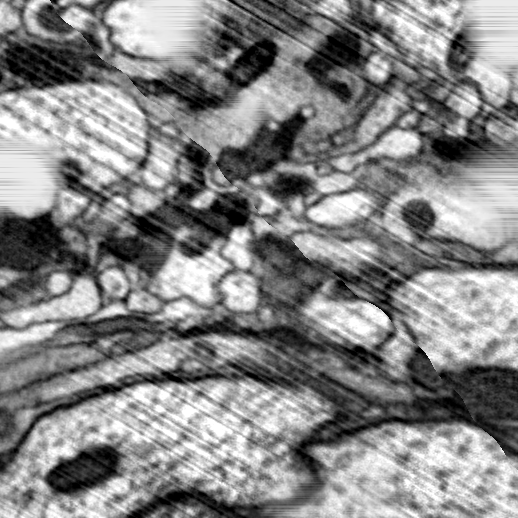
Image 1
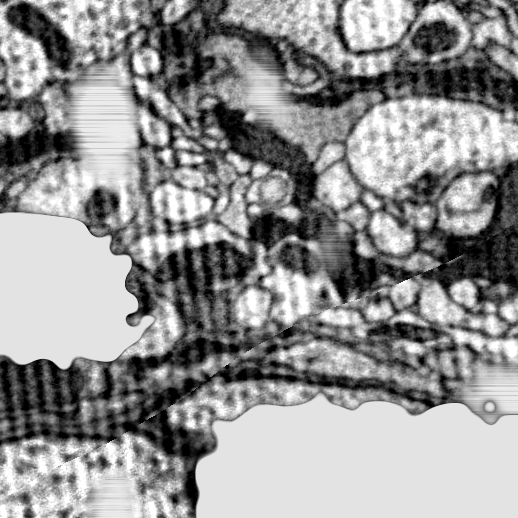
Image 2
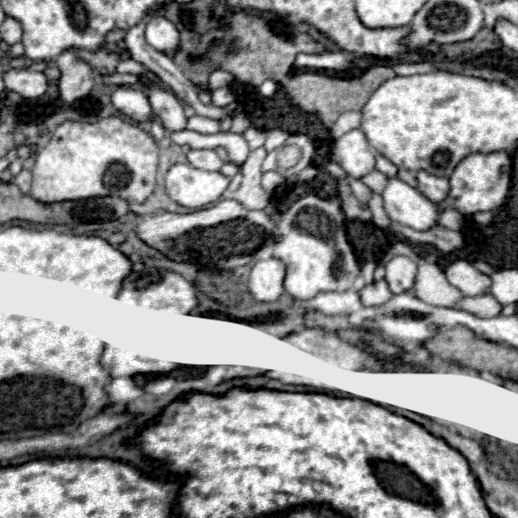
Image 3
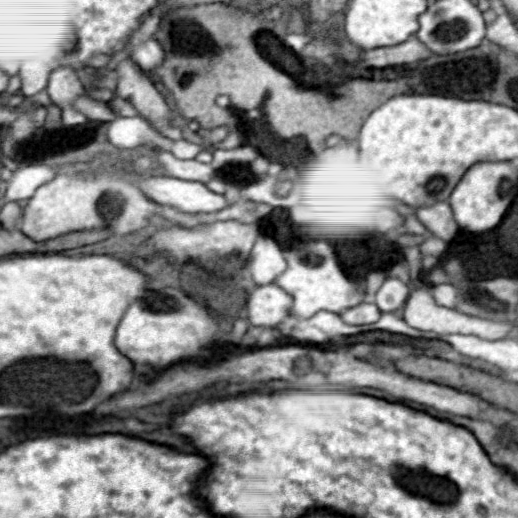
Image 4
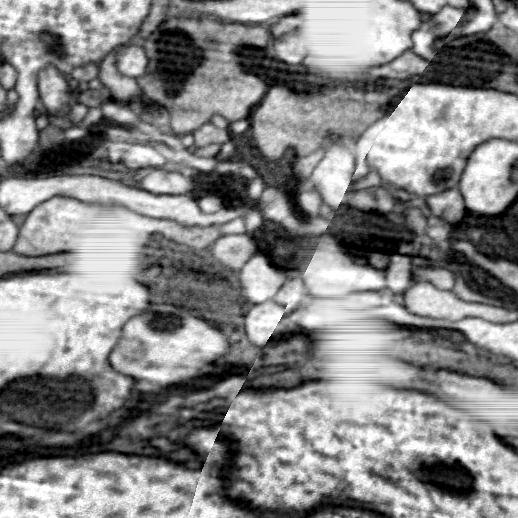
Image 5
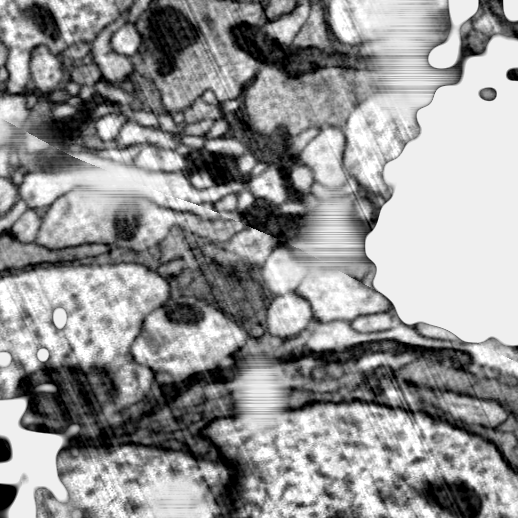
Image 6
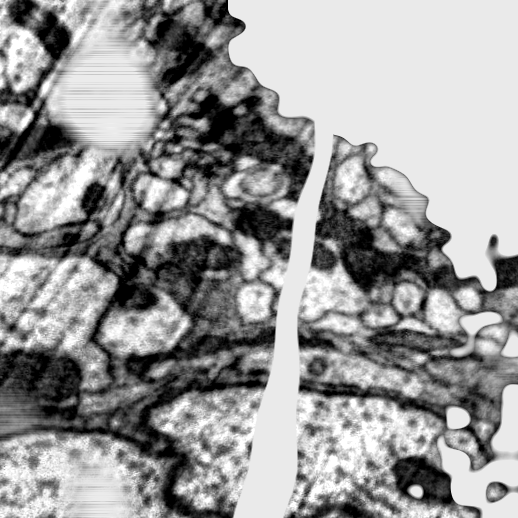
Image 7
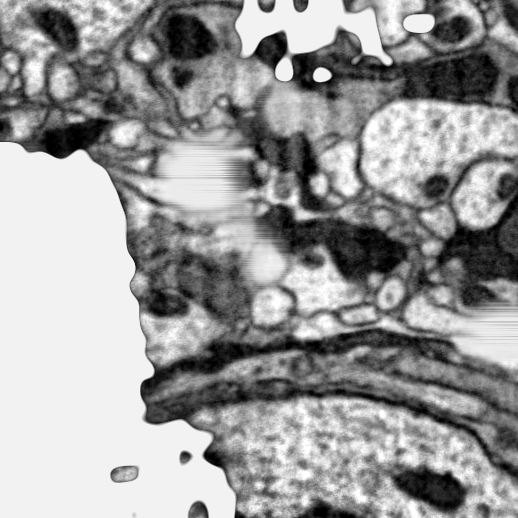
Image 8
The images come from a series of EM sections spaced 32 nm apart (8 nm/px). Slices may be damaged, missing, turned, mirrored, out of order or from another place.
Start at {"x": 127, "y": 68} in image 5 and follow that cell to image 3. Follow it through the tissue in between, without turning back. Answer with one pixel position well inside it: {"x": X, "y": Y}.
{"x": 162, "y": 35}

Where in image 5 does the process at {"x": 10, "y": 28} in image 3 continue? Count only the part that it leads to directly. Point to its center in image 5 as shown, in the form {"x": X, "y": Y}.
{"x": 8, "y": 76}

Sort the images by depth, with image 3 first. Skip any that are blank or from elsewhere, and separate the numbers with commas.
3, 2, 7, 1, 4, 8, 6, 5

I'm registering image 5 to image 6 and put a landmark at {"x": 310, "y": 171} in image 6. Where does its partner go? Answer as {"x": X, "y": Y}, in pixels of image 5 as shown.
{"x": 319, "y": 194}

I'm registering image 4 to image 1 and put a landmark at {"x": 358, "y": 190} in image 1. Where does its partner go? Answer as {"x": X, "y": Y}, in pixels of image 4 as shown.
{"x": 170, "y": 178}

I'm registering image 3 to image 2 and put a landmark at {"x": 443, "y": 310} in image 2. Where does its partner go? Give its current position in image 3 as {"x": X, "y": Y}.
{"x": 438, "y": 291}

